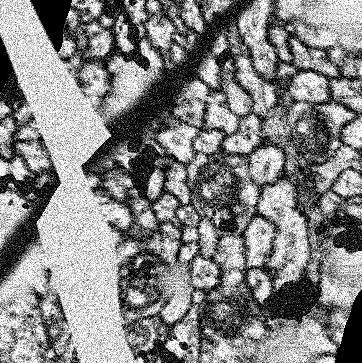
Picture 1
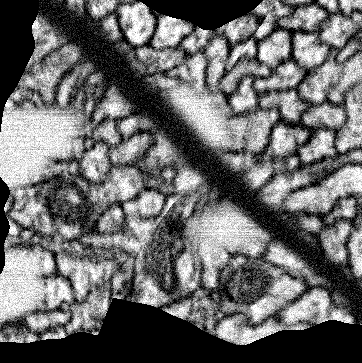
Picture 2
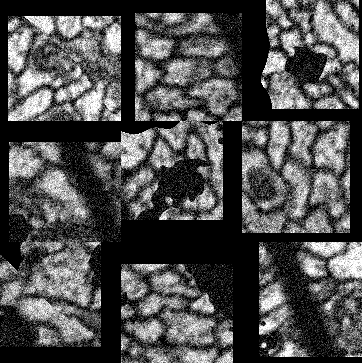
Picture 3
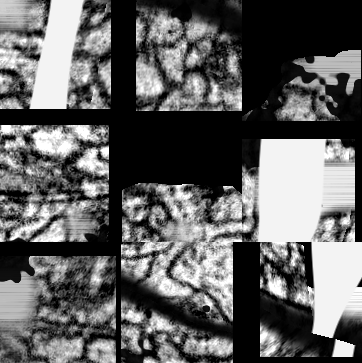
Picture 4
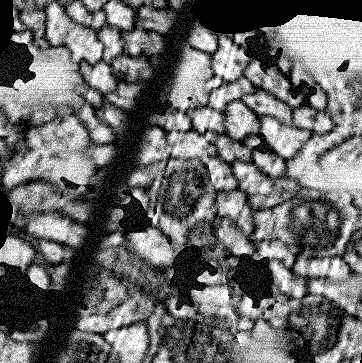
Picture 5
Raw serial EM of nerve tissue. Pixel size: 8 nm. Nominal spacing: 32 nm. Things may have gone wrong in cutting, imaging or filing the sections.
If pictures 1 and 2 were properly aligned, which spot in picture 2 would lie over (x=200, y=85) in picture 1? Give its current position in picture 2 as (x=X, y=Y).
(x=262, y=145)

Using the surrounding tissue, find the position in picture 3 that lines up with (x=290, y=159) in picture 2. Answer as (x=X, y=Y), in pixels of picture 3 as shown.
(x=136, y=349)

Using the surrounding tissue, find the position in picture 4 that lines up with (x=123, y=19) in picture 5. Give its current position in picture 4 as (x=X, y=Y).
(x=279, y=288)

